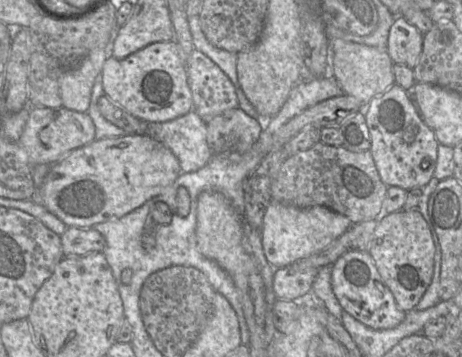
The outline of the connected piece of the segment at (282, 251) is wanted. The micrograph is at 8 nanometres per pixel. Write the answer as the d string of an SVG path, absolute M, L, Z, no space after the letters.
M272 200L260 230L263 252L274 269L284 268L324 250L352 224L347 217L324 206L300 208Z

